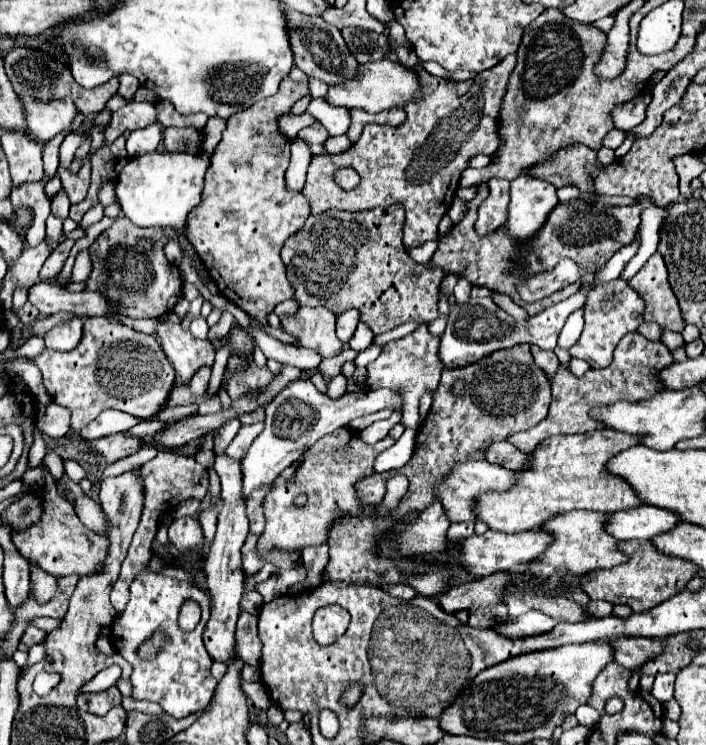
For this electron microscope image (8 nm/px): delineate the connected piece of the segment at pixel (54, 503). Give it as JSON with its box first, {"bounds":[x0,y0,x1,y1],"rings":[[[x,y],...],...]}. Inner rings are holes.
{"bounds":[12,467,110,577],"rings":[[[44,467],[44,489],[46,489],[44,495],[48,495],[48,511],[44,513],[44,519],[40,519],[40,523],[32,525],[28,531],[12,535],[12,543],[22,553],[22,557],[32,559],[38,567],[56,577],[60,575],[90,577],[100,573],[108,559],[110,541],[106,537],[92,535],[92,531],[88,531],[80,523],[80,519],[76,519],[74,507],[56,493],[56,485],[48,467]]]}

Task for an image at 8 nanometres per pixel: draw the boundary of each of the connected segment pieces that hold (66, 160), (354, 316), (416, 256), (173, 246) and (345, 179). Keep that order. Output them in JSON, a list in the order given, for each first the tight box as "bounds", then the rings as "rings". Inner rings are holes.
[{"bounds":[59,124,92,167],"rings":[[[88,124],[88,128],[81,133],[70,133],[66,136],[59,148],[59,167],[69,167],[76,150],[83,143],[85,137],[91,135],[92,124]]]},{"bounds":[336,311,358,343],"rings":[[[346,311],[338,317],[336,321],[336,335],[342,343],[348,343],[356,331],[356,325],[358,325],[358,311]]]},{"bounds":[408,241,436,263],"rings":[[[436,241],[424,243],[424,245],[416,247],[416,249],[408,249],[408,255],[410,255],[414,261],[418,261],[418,263],[428,263],[428,259],[432,257],[432,251],[436,251]]]},{"bounds":[164,239,182,263],"rings":[[[168,239],[168,243],[164,245],[164,255],[170,263],[176,263],[178,259],[182,259],[182,251],[174,239]]]},{"bounds":[334,169,360,191],"rings":[[[338,169],[338,171],[334,173],[334,181],[336,181],[336,185],[340,185],[342,189],[350,191],[350,189],[354,189],[354,187],[360,185],[360,175],[358,175],[354,169]]]}]

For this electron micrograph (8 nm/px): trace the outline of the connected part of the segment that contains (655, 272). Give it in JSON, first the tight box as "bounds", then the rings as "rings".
{"bounds":[630,253,684,333],"rings":[[[654,253],[630,279],[630,283],[646,301],[646,321],[654,321],[664,329],[676,333],[684,329],[680,307],[666,279],[666,265],[660,253]]]}

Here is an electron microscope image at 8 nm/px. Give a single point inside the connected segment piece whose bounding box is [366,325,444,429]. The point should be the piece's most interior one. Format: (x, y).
(416, 356)

